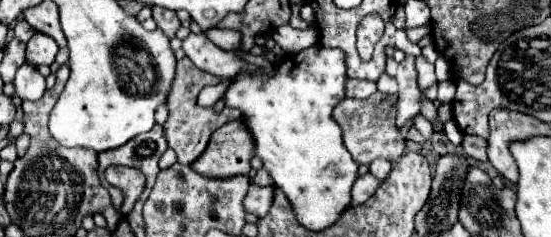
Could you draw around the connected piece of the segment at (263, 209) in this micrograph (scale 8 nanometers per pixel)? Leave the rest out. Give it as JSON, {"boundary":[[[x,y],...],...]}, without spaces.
{"boundary":[[[251,185],[249,193],[243,201],[245,213],[253,213],[257,217],[265,217],[269,207],[273,201],[273,187],[259,187],[259,185]]]}

